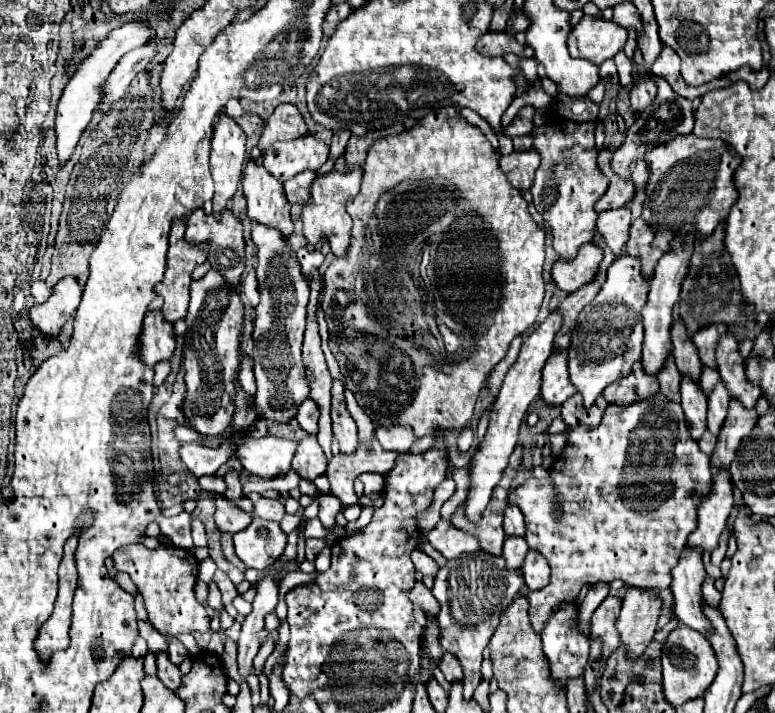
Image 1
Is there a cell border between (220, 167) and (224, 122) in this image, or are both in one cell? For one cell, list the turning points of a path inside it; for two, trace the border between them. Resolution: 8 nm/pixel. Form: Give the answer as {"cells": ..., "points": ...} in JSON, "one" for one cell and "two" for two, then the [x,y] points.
{"cells":"one","points":[[221,149]]}

